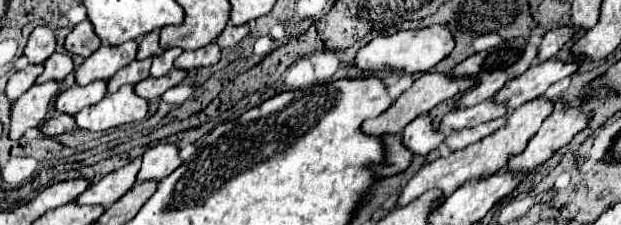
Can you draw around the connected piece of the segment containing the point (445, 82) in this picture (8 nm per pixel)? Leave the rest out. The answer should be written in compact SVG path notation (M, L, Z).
M423 73L391 107L387 113L381 113L375 119L367 119L363 123L363 133L367 135L387 135L387 133L401 133L405 129L407 123L411 123L415 117L429 113L435 105L439 105L445 99L455 97L457 93L465 93L475 85L475 79L471 77L453 77L453 75L445 75L445 73Z

